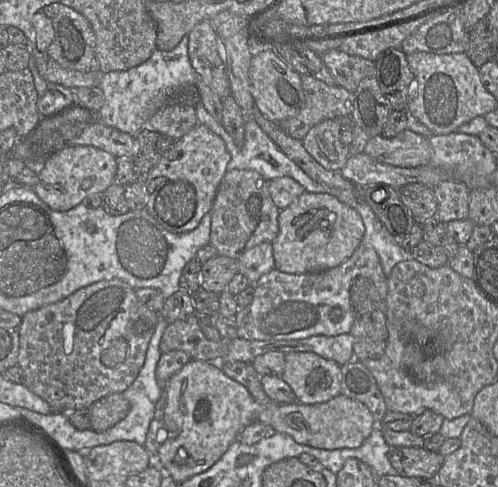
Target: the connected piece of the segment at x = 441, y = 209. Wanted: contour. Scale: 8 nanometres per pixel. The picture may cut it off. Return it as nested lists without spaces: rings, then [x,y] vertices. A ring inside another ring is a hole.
[[[442,181],[433,187],[433,193],[437,200],[436,217],[444,223],[452,220],[468,218],[470,190],[461,182]]]

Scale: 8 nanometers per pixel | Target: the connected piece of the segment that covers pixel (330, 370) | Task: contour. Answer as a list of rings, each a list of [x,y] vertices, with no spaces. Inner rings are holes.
[[[312,352],[286,353],[281,379],[290,386],[301,404],[324,403],[341,394],[341,366]]]

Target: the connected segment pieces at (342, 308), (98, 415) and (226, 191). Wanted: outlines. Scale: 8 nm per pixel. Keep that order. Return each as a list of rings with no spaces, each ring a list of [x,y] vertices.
[[[362,244],[346,261],[323,272],[290,274],[274,269],[264,274],[254,284],[254,296],[251,303],[238,309],[234,317],[238,338],[278,341],[349,333],[354,323],[350,288],[358,277],[370,279],[381,299],[386,301],[388,278],[383,272],[380,258],[373,248]]]
[[[112,393],[95,401],[88,409],[91,429],[95,432],[103,432],[127,416],[130,403],[122,393]]]
[[[254,170],[226,171],[217,189],[211,208],[210,242],[217,254],[237,260],[254,246],[272,241],[279,233],[280,210],[273,202],[269,181]]]

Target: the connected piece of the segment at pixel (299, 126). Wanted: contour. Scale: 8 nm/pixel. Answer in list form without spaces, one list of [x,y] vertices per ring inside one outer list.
[[[301,75],[304,104],[299,113],[278,123],[291,138],[300,140],[308,131],[326,119],[350,116],[354,109],[354,94],[344,87],[330,86],[310,75]]]

